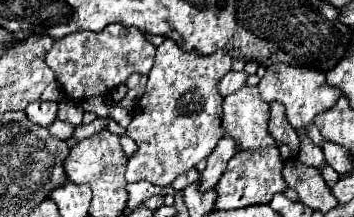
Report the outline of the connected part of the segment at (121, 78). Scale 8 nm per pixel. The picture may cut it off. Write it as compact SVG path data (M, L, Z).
M114 23L100 33L84 31L54 39L52 49L46 53L46 65L56 73L56 81L68 97L86 101L96 95L110 95L110 91L124 83L132 73L148 73L154 63L154 53L154 45L144 39L142 31Z

